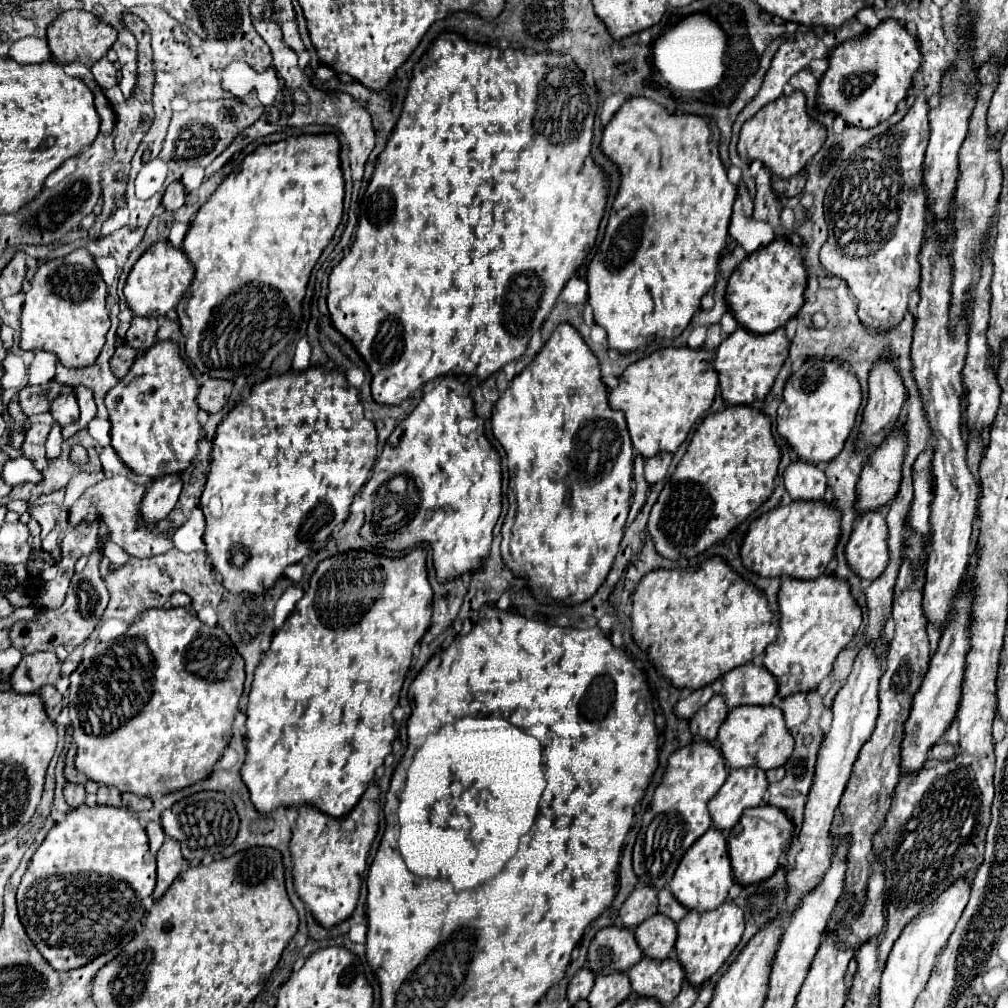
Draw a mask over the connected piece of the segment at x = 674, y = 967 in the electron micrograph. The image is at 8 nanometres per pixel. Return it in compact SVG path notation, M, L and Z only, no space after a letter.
M641 958L633 968L627 970L627 974L633 992L639 996L657 998L663 1006L669 1006L677 998L685 982L685 970L679 962L675 962L675 958Z

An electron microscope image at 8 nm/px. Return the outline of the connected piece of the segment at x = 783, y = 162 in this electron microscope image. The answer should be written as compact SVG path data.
M795 90L789 96L781 96L773 104L767 104L763 110L759 110L759 114L743 124L737 152L747 160L761 160L775 176L791 178L803 172L807 162L819 152L825 142L825 134L825 126L809 116L805 94Z

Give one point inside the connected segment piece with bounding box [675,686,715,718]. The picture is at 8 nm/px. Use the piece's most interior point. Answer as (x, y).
(685, 707)

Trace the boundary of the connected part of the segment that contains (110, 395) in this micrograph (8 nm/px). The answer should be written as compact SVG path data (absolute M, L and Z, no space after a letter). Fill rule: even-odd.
M161 340L147 354L139 354L127 376L107 392L105 406L111 422L111 446L135 474L161 478L189 468L201 438L197 390L199 386L181 358L177 342Z

